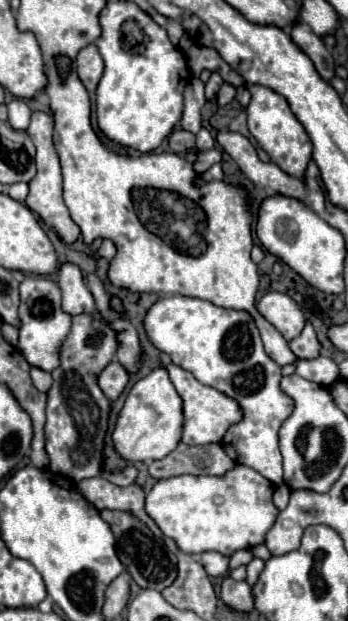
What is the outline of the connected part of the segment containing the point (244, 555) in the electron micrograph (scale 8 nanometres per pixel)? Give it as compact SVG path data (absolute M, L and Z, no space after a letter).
M238 550L238 552L234 552L234 554L230 556L230 568L238 568L238 566L242 566L242 564L248 564L252 558L254 558L254 556L252 556L250 550Z

